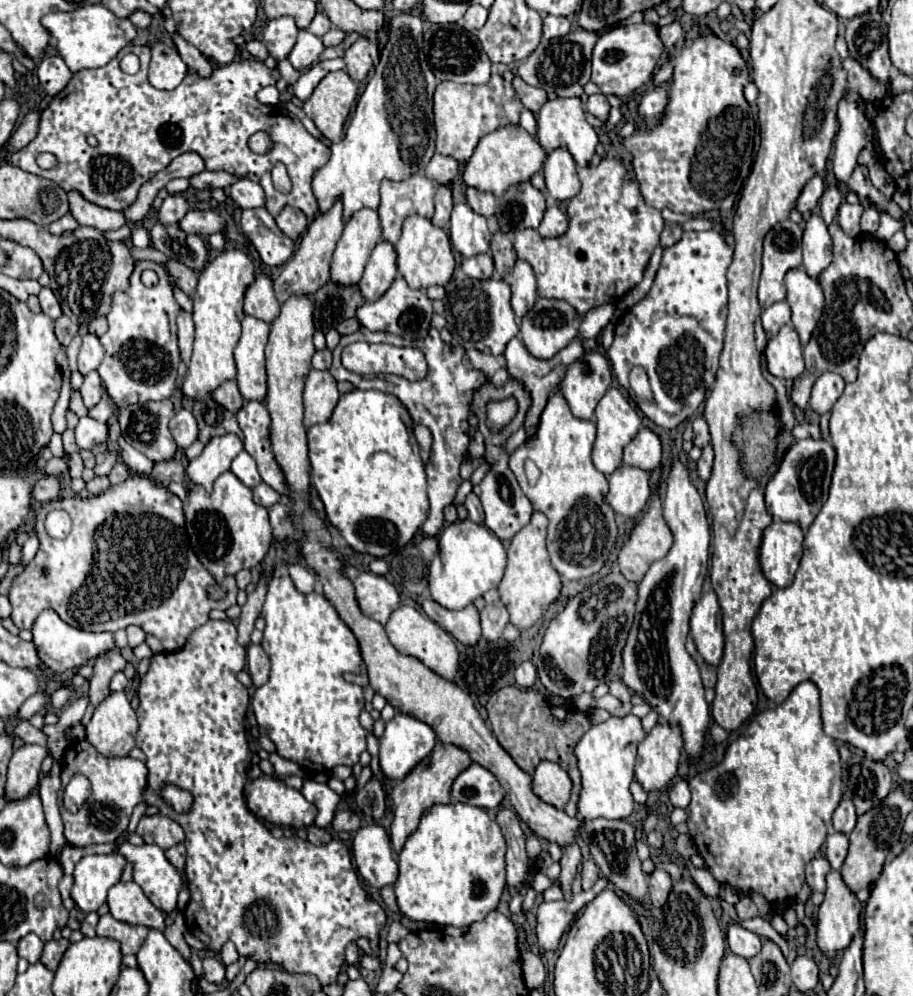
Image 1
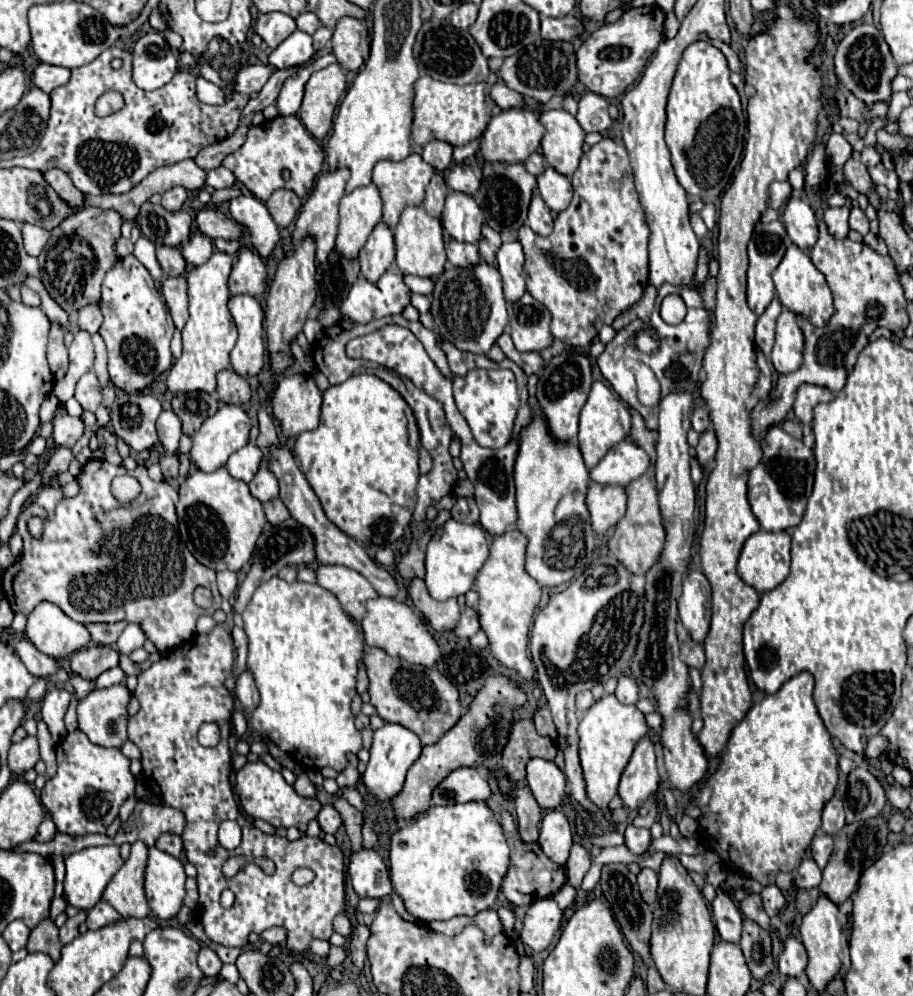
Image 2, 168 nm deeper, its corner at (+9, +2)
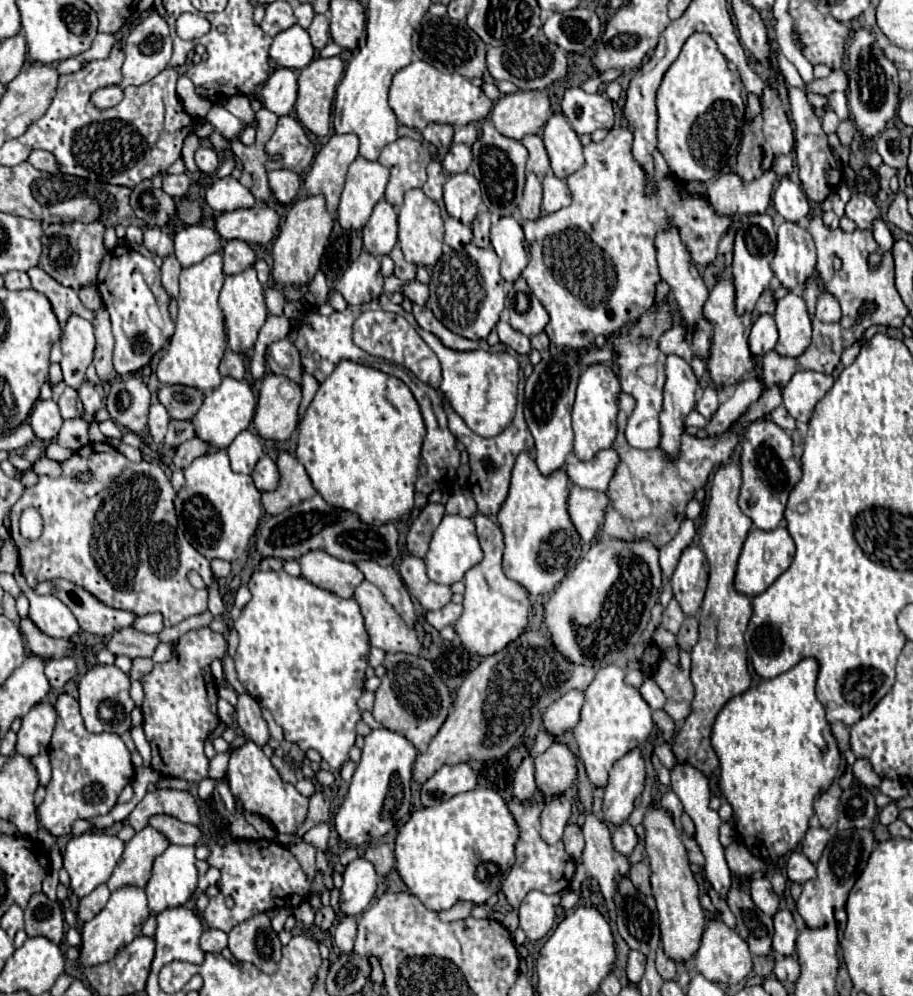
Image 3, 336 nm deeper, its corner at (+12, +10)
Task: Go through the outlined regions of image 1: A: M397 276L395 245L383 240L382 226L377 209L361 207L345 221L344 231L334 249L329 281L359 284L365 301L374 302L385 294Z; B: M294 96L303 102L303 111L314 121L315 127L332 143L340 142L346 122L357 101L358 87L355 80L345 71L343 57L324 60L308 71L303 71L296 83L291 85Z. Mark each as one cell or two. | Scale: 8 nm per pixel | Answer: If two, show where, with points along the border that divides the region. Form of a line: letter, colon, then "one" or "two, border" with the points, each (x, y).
A: two, border (382, 240), (369, 254), (359, 283)
B: two, border (344, 69), (330, 71), (315, 86), (305, 103)

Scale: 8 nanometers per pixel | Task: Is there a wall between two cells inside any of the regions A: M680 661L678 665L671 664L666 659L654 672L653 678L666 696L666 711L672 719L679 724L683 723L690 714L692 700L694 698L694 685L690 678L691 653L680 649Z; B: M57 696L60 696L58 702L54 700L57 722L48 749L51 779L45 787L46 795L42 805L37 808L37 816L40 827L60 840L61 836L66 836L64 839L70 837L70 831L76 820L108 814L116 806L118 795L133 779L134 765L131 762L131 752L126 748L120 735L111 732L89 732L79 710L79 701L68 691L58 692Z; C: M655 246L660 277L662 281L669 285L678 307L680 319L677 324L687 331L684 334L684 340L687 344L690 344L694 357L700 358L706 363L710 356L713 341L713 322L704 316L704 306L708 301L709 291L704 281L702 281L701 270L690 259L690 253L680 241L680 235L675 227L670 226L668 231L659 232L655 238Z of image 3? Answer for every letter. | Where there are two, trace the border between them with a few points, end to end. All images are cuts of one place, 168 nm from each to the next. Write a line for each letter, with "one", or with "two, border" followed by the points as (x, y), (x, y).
A: one
B: one
C: one

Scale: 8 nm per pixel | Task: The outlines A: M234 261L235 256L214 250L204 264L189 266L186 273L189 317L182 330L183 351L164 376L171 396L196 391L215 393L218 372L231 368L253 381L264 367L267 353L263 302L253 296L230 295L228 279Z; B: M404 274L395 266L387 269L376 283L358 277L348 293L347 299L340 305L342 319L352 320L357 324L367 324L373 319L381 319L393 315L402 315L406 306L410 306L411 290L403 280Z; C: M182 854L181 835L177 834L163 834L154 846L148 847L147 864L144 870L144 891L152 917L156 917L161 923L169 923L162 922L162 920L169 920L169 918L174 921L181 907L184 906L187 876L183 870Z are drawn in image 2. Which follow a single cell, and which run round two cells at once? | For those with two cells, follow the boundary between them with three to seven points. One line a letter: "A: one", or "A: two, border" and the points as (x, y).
A: two, border (230, 295), (227, 306), (237, 332), (237, 338), (229, 352), (229, 365), (231, 367)
B: one
C: two, border (154, 846), (167, 853), (180, 859)

